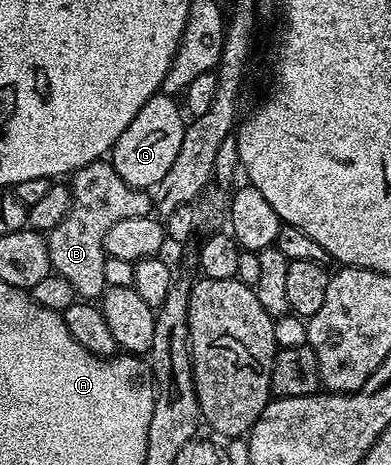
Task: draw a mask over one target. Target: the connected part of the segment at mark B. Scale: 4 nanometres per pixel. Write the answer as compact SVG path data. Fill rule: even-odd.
M101 159L71 174L72 210L58 227L47 230L52 272L74 287L77 298L99 299L104 296L104 236L118 219L147 217L153 212L154 201L147 192L132 189L114 171L111 160Z

